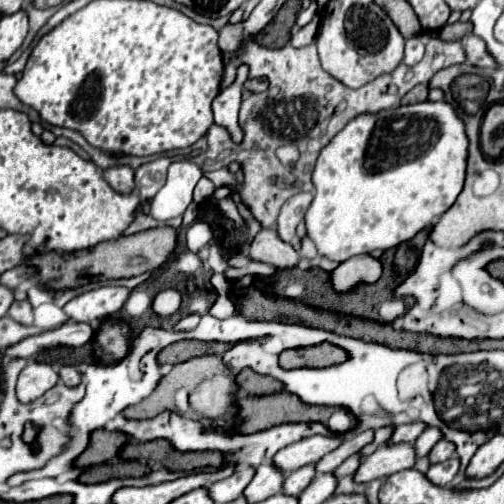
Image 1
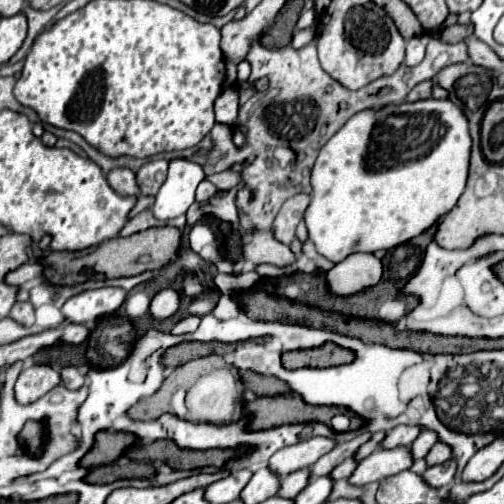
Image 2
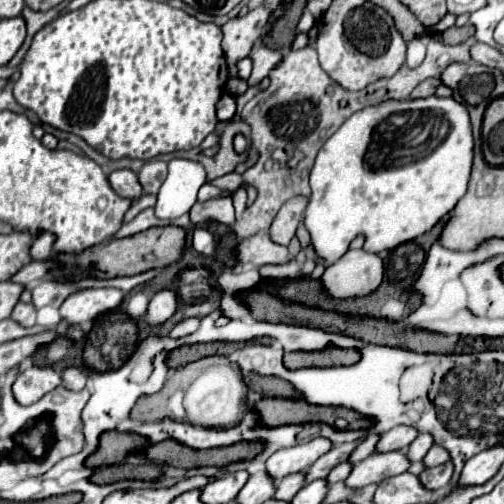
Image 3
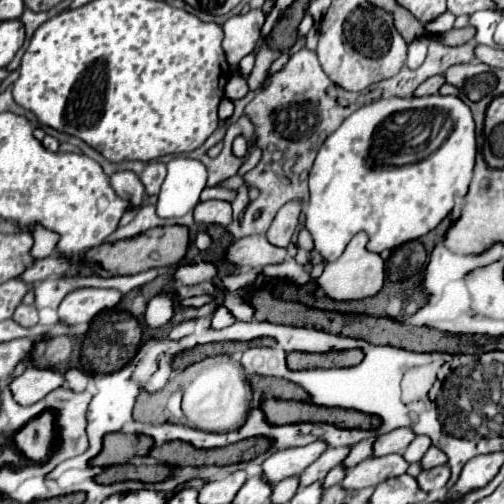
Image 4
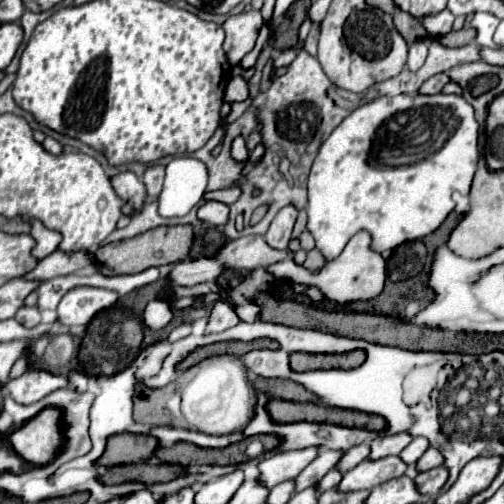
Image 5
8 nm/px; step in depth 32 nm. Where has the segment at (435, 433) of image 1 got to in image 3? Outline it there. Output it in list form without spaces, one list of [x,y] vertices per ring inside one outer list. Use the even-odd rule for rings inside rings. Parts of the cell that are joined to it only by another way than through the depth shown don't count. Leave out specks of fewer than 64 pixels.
[[[418,434],[418,438],[408,446],[408,450],[406,450],[406,458],[408,458],[410,462],[422,460],[422,458],[426,456],[426,452],[430,450],[432,444],[434,444],[432,436],[428,436],[428,434]]]

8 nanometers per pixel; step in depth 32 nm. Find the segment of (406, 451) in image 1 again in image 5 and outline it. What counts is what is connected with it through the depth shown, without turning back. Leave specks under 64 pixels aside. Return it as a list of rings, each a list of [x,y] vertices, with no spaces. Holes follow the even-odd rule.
[[[386,456],[384,460],[364,460],[356,468],[348,470],[340,484],[336,486],[338,492],[358,492],[358,490],[372,490],[374,486],[388,482],[392,478],[400,478],[406,470],[406,464],[398,456]]]

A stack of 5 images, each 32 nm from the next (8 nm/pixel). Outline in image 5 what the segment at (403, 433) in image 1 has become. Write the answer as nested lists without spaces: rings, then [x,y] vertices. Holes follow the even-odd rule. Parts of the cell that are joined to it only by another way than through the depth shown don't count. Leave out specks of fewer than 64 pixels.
[[[408,434],[378,436],[376,440],[370,442],[368,460],[380,460],[380,458],[386,458],[386,456],[396,456],[410,444],[410,440],[412,440],[412,436],[408,436]]]

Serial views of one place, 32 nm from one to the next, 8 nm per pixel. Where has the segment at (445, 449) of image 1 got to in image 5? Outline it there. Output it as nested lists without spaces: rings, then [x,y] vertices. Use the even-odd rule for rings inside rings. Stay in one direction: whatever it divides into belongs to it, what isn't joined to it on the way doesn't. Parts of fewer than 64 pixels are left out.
[[[428,448],[428,450],[424,452],[424,456],[416,462],[416,468],[418,468],[418,472],[428,472],[428,470],[432,470],[432,468],[442,466],[442,462],[444,462],[444,458],[440,456],[440,452],[438,452],[436,448]]]

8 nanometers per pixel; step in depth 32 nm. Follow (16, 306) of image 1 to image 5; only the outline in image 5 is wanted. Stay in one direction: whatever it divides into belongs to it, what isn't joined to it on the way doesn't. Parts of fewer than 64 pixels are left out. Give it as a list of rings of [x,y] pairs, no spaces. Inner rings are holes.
[[[22,306],[20,312],[16,314],[16,320],[20,320],[20,324],[24,324],[26,328],[34,328],[34,326],[40,324],[40,310]]]

